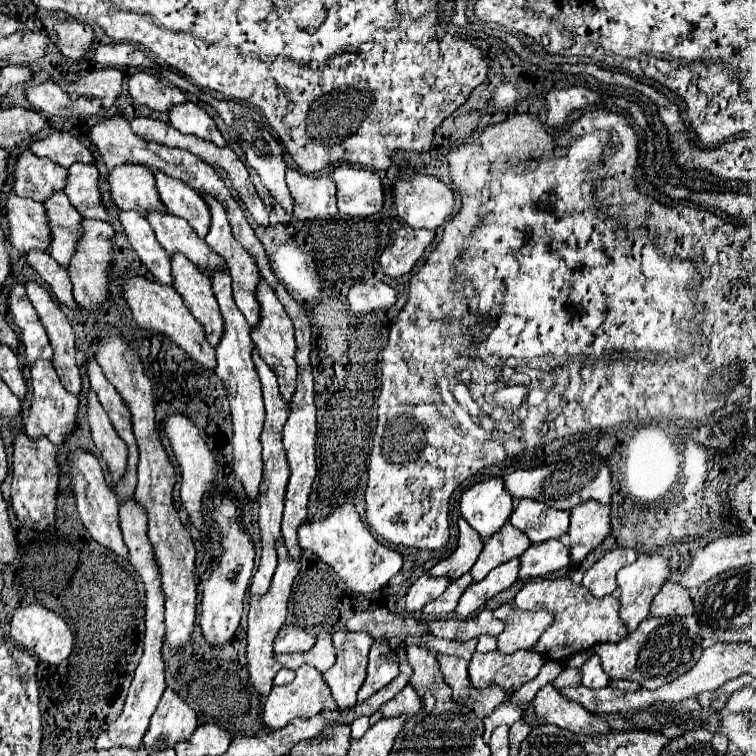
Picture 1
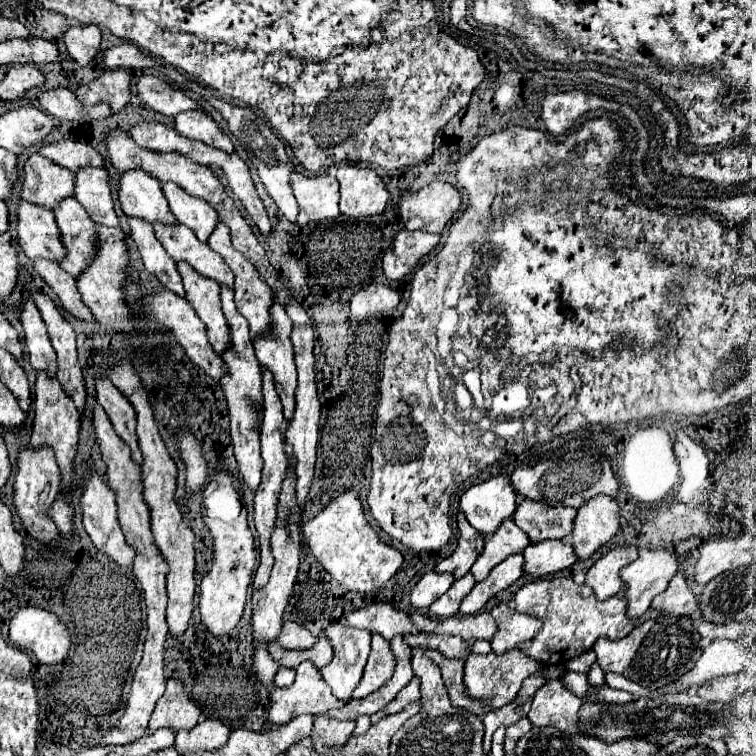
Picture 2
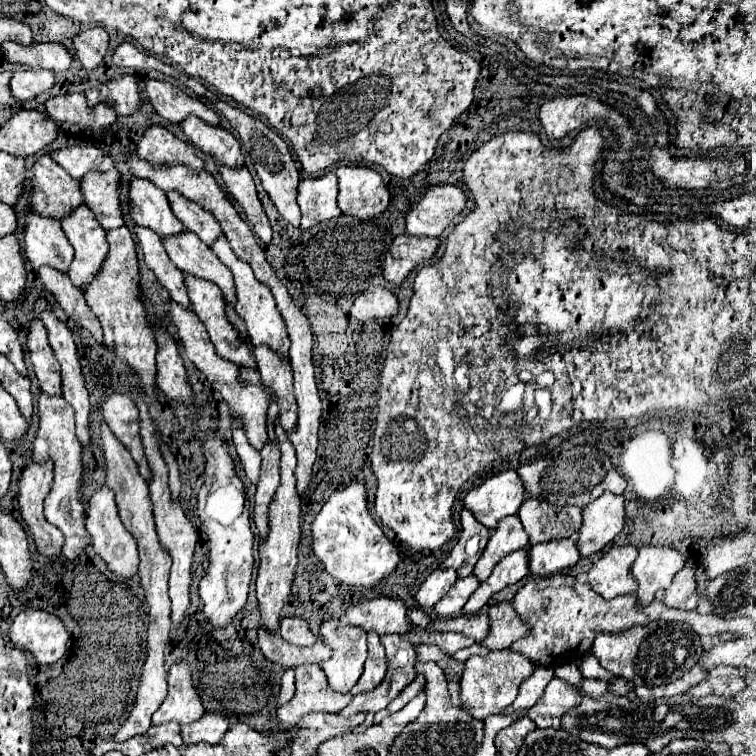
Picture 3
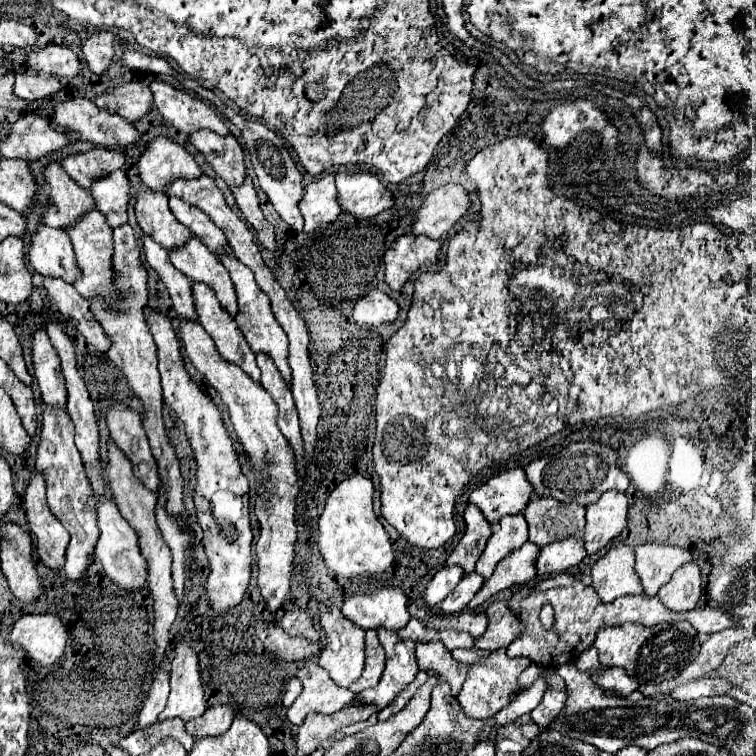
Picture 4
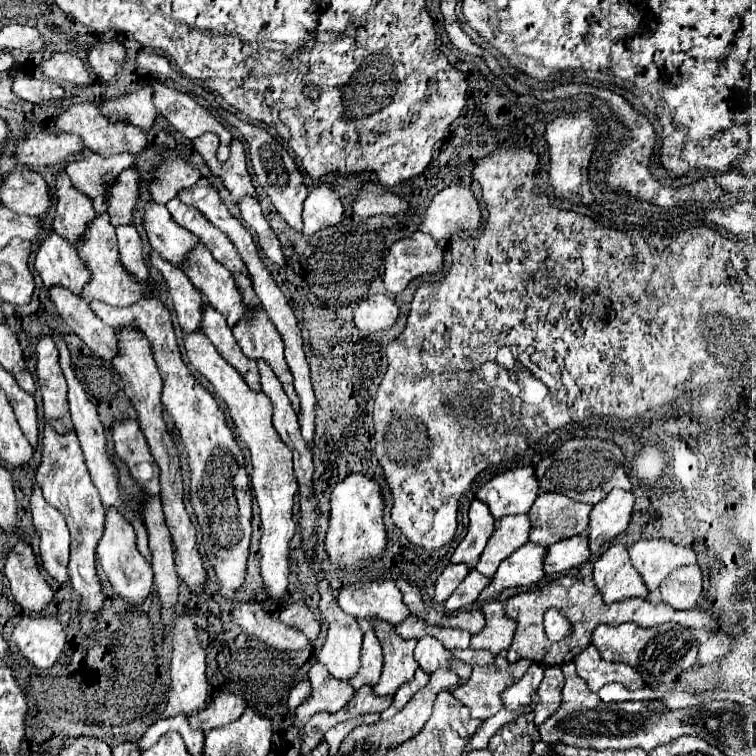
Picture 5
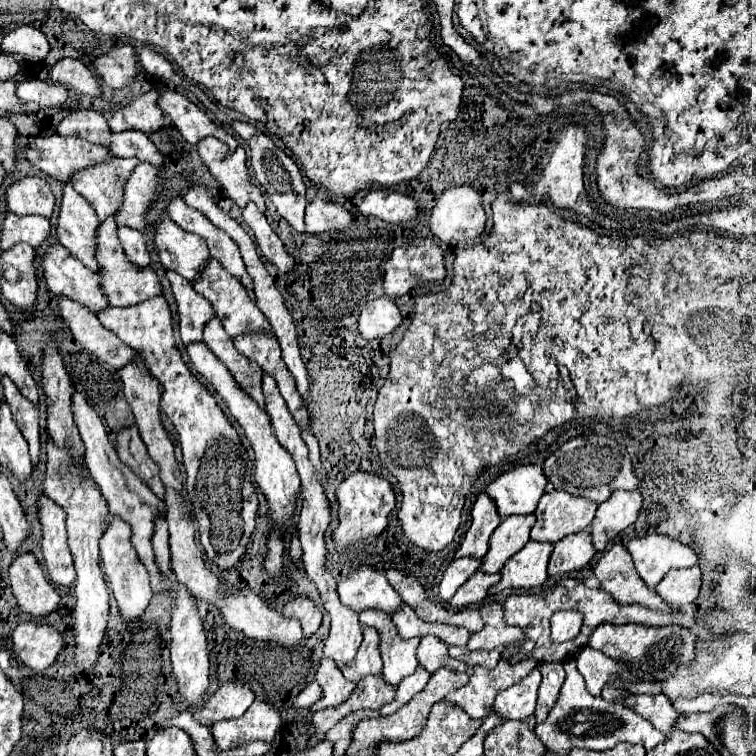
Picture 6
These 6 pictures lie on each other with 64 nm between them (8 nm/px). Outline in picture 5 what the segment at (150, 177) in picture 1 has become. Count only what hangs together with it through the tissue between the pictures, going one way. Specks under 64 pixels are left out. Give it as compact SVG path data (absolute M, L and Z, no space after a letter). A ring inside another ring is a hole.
M150 202L144 208L144 228L152 250L176 268L182 268L190 252L200 244L198 236L176 224L166 206L156 202Z

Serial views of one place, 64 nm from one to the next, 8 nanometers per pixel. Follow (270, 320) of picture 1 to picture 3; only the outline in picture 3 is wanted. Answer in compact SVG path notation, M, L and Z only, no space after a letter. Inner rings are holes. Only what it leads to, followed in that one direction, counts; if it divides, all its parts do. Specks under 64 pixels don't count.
M264 346L254 348L254 356L258 362L258 372L262 376L262 384L272 390L280 404L280 424L286 430L286 434L294 432L296 428L296 400L292 394L292 366L288 360L280 364L280 358Z

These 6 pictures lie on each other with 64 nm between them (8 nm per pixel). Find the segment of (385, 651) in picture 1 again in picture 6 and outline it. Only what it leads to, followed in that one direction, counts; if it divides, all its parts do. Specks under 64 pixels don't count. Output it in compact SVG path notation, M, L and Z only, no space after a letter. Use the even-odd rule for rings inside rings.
M364 628L364 640L356 652L356 658L342 670L344 678L358 682L366 674L380 674L380 636L376 628Z

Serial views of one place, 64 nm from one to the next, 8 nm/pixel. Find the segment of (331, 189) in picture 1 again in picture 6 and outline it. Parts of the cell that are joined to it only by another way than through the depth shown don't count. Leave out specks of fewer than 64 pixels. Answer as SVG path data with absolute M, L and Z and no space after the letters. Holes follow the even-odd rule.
M314 198L306 206L306 232L322 234L328 230L346 230L354 216L338 202L324 202Z

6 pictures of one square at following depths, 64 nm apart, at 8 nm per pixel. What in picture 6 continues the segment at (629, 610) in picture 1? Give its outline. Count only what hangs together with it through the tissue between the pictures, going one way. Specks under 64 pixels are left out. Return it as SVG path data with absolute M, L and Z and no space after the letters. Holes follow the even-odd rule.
M664 534L634 538L626 544L626 550L630 552L640 578L650 588L656 588L666 572L674 568L688 568L698 562L690 546Z

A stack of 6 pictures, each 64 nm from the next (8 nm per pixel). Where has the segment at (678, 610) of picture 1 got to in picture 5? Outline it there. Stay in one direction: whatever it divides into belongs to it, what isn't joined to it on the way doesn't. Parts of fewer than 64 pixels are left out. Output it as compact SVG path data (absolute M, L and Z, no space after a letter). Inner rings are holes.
M682 566L672 570L660 584L662 602L676 610L690 610L696 606L702 592L702 572L694 566Z

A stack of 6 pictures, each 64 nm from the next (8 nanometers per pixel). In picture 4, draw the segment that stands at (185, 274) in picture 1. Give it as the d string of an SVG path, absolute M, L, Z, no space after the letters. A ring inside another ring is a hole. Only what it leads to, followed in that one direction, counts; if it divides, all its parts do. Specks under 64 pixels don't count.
M194 284L194 300L198 322L214 340L220 356L236 366L240 366L254 382L260 382L260 370L256 366L256 356L248 352L248 344L244 344L244 336L236 332L236 322L224 310L220 310L220 302L212 296L210 288L202 284Z

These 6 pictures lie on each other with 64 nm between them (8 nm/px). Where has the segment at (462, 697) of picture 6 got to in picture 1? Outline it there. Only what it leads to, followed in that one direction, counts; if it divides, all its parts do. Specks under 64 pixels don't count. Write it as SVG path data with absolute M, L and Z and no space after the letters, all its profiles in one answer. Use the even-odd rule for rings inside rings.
M498 650L486 654L476 652L468 664L468 676L474 688L498 684L506 692L516 692L522 684L538 676L542 664L540 654L532 650L518 650L514 654L502 654Z

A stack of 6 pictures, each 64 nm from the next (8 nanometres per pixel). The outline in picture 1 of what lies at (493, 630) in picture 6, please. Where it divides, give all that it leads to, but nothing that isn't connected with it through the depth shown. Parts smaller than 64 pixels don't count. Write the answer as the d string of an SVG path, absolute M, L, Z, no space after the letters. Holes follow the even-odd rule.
M502 604L494 610L494 618L504 620L504 632L496 638L498 652L512 654L516 650L530 650L542 632L552 624L548 612L524 612L512 604Z

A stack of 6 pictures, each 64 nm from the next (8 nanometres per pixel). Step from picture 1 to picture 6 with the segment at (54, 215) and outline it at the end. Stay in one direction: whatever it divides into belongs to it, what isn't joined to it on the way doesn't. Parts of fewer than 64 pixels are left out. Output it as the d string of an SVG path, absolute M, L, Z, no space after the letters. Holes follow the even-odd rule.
M108 218L104 224L100 224L98 228L98 248L96 248L96 258L100 260L100 280L104 284L104 294L108 296L110 306L134 306L140 304L148 298L154 298L158 294L162 294L162 286L160 280L156 276L156 272L146 266L146 268L138 268L136 264L132 264L126 254L124 248L118 240L118 226L114 218Z

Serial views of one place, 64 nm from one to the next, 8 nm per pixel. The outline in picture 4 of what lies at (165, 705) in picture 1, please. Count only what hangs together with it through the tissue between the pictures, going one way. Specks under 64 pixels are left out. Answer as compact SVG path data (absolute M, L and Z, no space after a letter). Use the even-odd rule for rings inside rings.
M178 640L176 644L176 656L170 670L170 688L166 710L158 716L158 720L174 716L190 720L204 714L206 700L200 680L200 664L194 648L186 640Z

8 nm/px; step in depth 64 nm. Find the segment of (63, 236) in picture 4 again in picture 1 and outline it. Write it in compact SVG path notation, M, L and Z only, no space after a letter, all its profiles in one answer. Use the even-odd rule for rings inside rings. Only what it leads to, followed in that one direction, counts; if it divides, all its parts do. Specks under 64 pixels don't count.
M10 194L6 204L6 218L10 228L10 244L14 248L22 252L30 250L48 252L52 234L48 228L44 204Z

